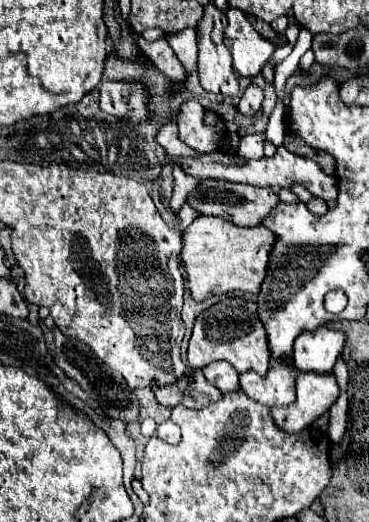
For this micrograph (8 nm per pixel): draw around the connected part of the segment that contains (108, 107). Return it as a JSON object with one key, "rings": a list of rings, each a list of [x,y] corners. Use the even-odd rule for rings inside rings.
{"rings":[[[108,82],[100,86],[100,108],[118,118],[146,120],[150,116],[146,98],[142,84]]]}

